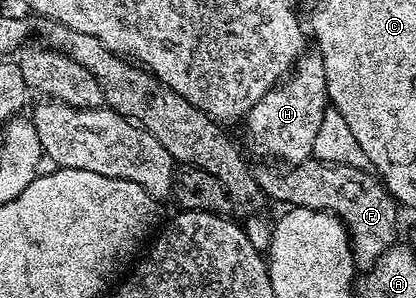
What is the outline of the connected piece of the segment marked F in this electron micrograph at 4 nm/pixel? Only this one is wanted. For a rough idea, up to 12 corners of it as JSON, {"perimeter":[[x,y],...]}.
{"perimeter":[[313,159],[257,166],[267,198],[323,209],[355,270],[399,240],[400,206],[373,172]]}

